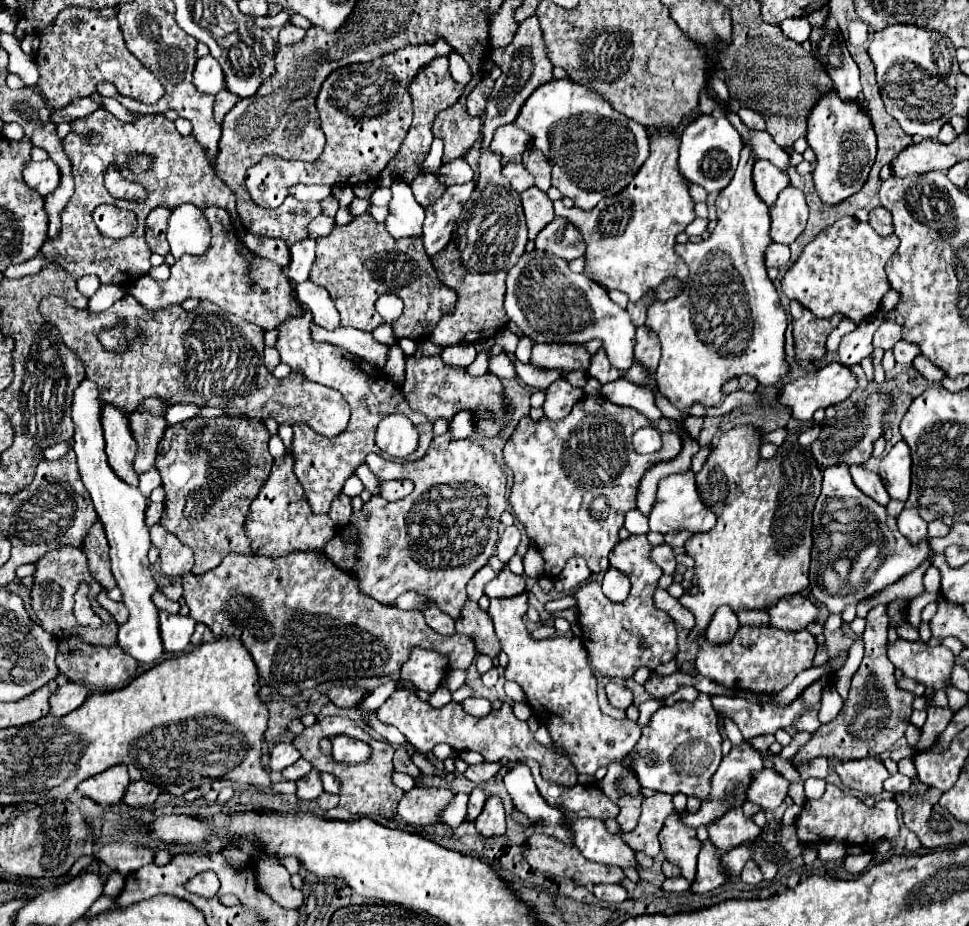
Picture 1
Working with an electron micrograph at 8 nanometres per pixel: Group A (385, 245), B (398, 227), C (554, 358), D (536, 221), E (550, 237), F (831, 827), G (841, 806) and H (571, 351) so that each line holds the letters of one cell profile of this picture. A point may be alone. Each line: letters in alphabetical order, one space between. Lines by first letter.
A
B
C H
D
E
F G

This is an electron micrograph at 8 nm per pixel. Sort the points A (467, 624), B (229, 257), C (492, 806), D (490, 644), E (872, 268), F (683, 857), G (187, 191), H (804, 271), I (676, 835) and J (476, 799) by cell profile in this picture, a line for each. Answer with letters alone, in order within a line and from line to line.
A D
B
C
E H
F I
G
J

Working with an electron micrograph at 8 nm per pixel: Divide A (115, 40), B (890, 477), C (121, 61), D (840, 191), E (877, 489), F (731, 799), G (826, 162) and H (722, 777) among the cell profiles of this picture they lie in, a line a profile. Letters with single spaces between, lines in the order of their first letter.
A C
B
D G
E
F H

